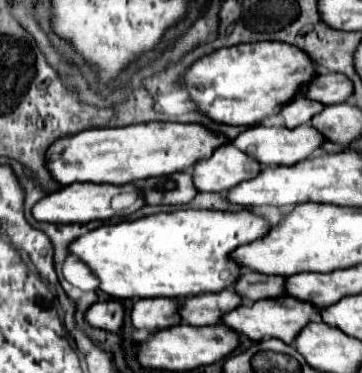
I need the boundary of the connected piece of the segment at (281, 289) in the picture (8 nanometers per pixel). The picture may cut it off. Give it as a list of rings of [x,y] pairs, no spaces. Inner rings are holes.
[[[244,269],[242,277],[234,285],[234,291],[240,293],[246,301],[282,297],[286,293],[286,277],[262,275],[262,273]]]

